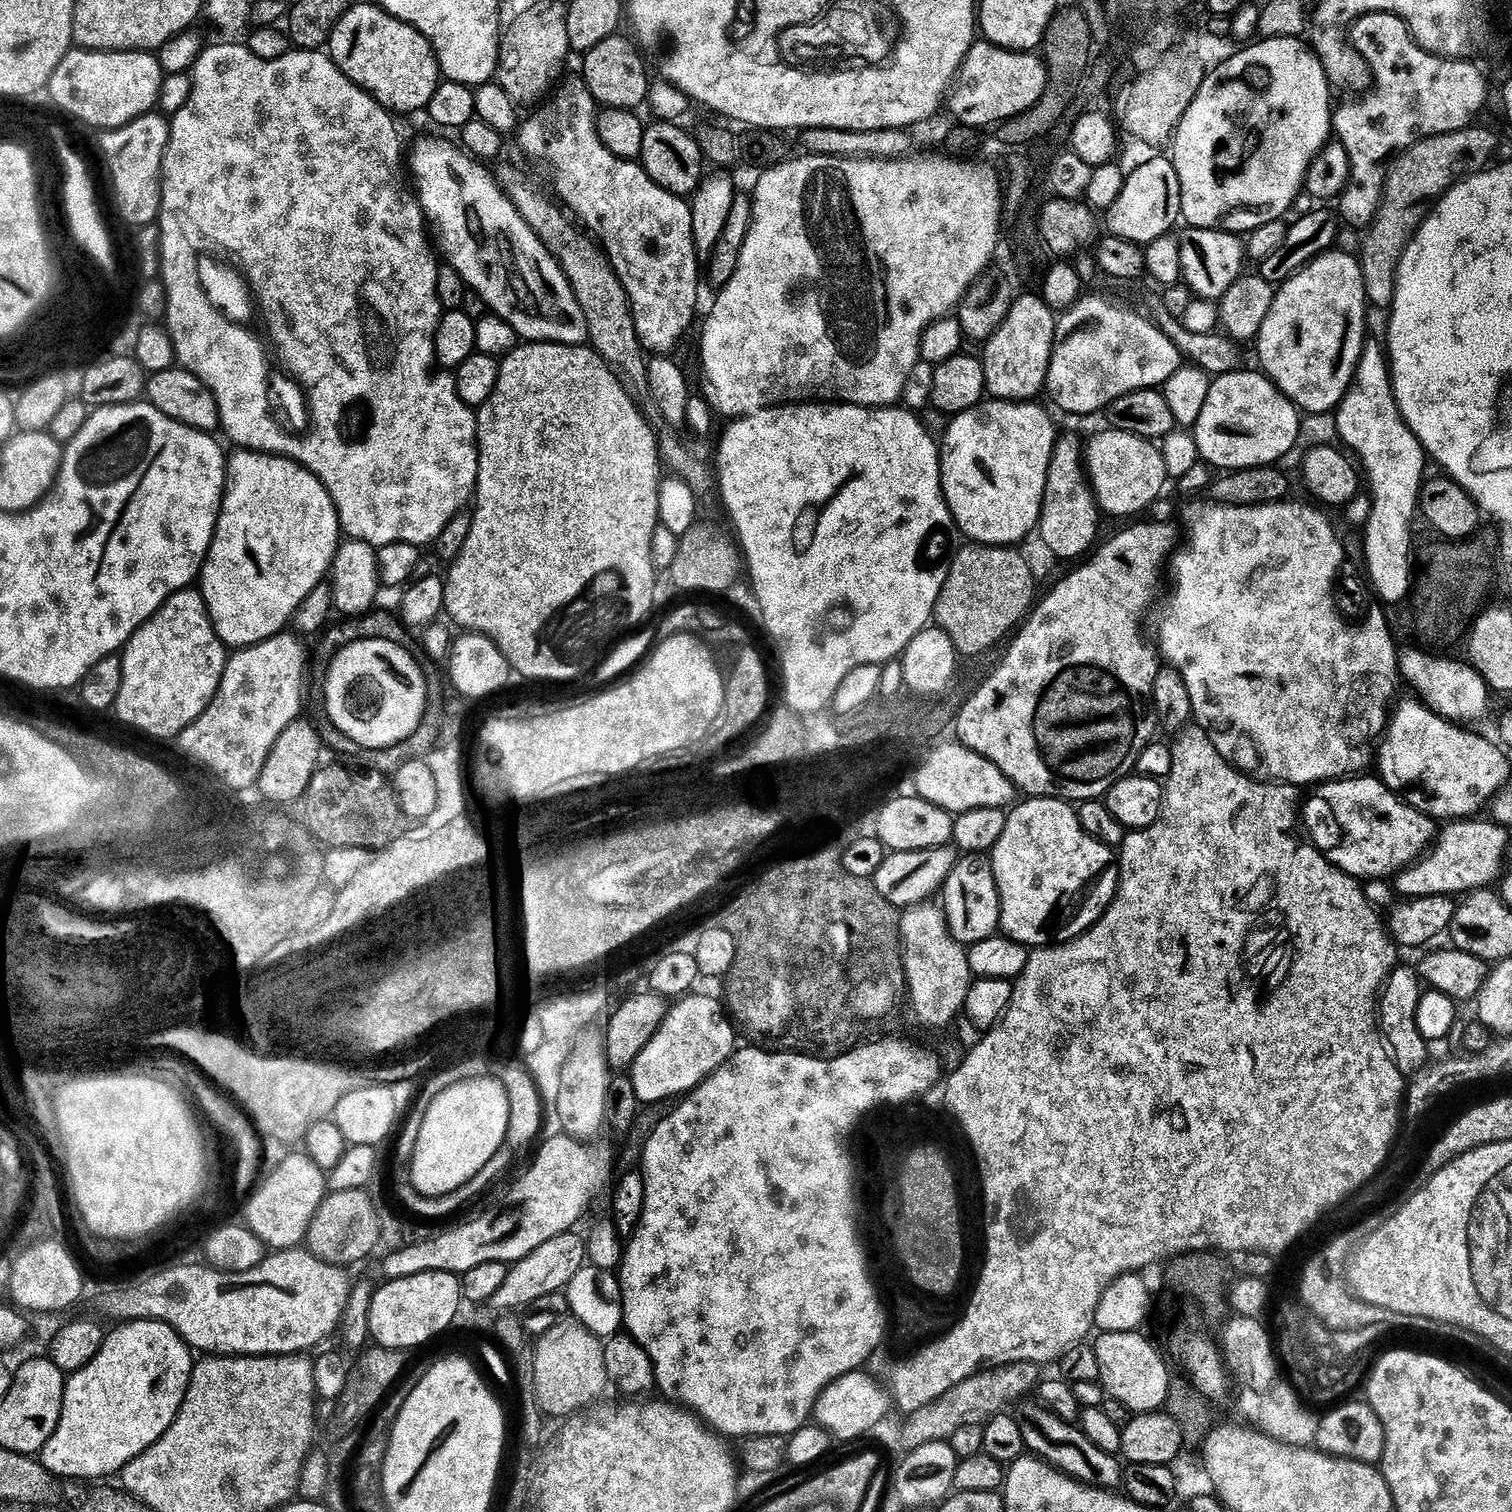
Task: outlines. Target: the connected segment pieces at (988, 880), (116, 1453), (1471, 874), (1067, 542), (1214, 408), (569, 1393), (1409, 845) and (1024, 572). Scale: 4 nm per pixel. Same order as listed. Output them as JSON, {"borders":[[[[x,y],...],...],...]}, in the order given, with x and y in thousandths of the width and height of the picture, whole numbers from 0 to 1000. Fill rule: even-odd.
{"borders":[[[[648,565],[636,565],[624,582],[623,591],[627,615],[634,624],[642,626],[659,618],[661,612],[661,592],[656,577],[655,568]]],[[[85,873],[77,877],[77,879],[72,880],[68,886],[68,889],[64,896],[58,902],[54,903],[51,907],[47,908],[42,914],[42,927],[41,927],[41,935],[38,943],[36,946],[36,948],[30,954],[30,956],[25,961],[26,968],[30,974],[35,977],[40,976],[52,976],[56,979],[60,979],[62,976],[71,976],[79,974],[83,968],[92,963],[93,961],[99,957],[105,950],[107,949],[115,940],[115,938],[119,935],[119,931],[122,927],[122,923],[124,919],[124,911],[127,909],[128,904],[128,894],[124,889],[120,886],[119,884],[115,879],[108,876],[106,873]]],[[[966,541],[958,543],[954,549],[952,550],[950,554],[950,558],[952,560],[944,569],[938,568],[936,574],[935,573],[928,573],[923,579],[922,586],[925,592],[931,595],[944,593],[948,592],[963,593],[964,590],[968,591],[985,587],[988,580],[993,579],[992,570],[997,560],[998,548],[995,548],[987,542],[974,542],[974,541]]],[[[702,289],[696,299],[695,307],[692,311],[692,324],[685,353],[687,353],[690,361],[702,370],[712,369],[718,364],[718,366],[724,360],[726,345],[729,343],[718,315],[716,294],[710,290]]],[[[821,243],[813,247],[805,248],[800,254],[798,266],[792,279],[788,282],[788,288],[793,304],[804,309],[805,312],[825,310],[833,308],[843,308],[847,306],[861,288],[861,274],[852,262],[848,261],[845,256],[834,245]]],[[[380,872],[368,874],[354,887],[353,912],[355,929],[360,937],[375,938],[390,930],[403,917],[399,890],[386,876]]],[[[898,512],[876,517],[868,523],[870,524],[863,530],[862,534],[860,534],[861,549],[866,553],[865,554],[867,559],[875,563],[884,574],[899,582],[923,577],[925,572],[931,572],[933,569],[931,568],[935,565],[937,567],[945,556],[946,558],[950,550],[950,546],[948,546],[949,544],[944,539],[933,534],[924,524],[917,521],[912,514],[905,513]]],[[[645,358],[638,360],[638,362],[635,362],[633,365],[632,363],[629,368],[627,382],[624,383],[618,405],[618,415],[622,415],[629,422],[636,435],[648,434],[653,429],[657,428],[667,417],[669,419],[673,414],[677,413],[687,397],[685,381],[683,379],[679,369],[674,365],[674,362]]]]}

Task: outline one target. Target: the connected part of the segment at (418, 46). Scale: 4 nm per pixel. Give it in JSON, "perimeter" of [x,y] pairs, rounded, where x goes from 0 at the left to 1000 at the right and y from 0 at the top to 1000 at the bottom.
{"perimeter":[[[233,2],[231,5],[229,9],[221,17],[216,30],[216,36],[219,37],[224,46],[229,49],[229,52],[231,52],[231,54],[245,62],[253,71],[263,75],[275,74],[277,71],[278,73],[282,72],[289,56],[292,53],[291,42],[288,40],[286,28],[276,19],[272,19],[269,15],[261,12],[248,2],[246,3]]]}

